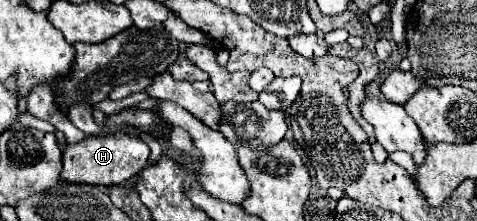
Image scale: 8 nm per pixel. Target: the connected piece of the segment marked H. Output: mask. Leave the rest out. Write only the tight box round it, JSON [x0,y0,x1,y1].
[60,132,150,186]

